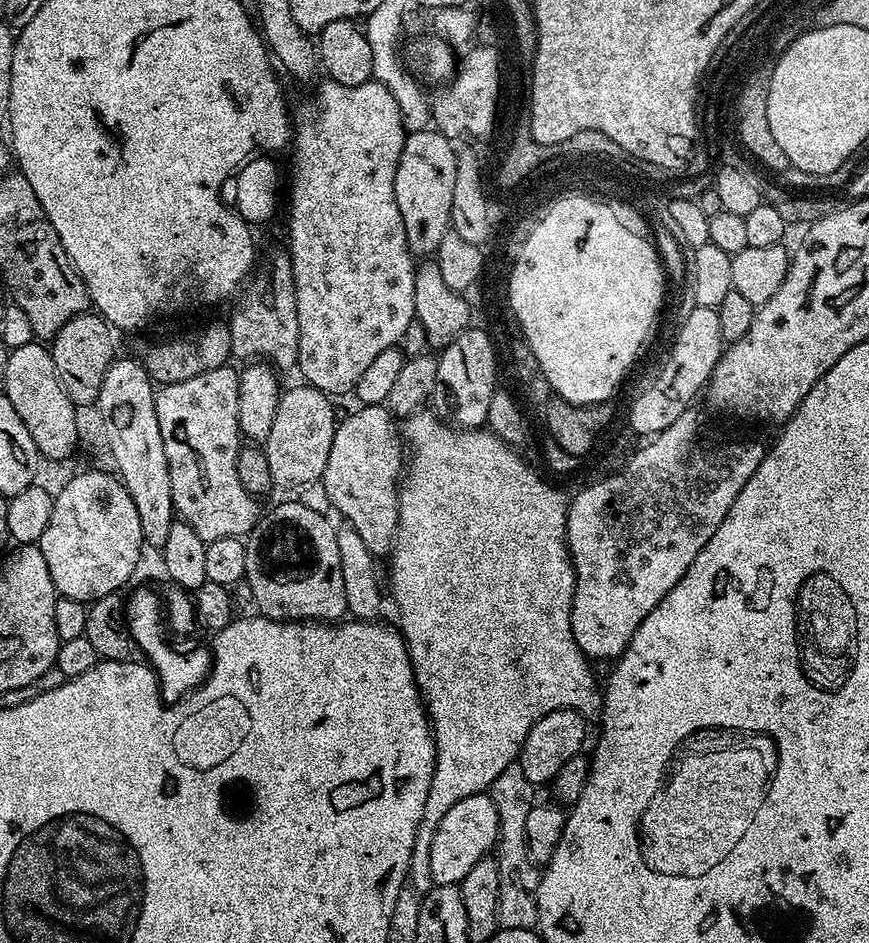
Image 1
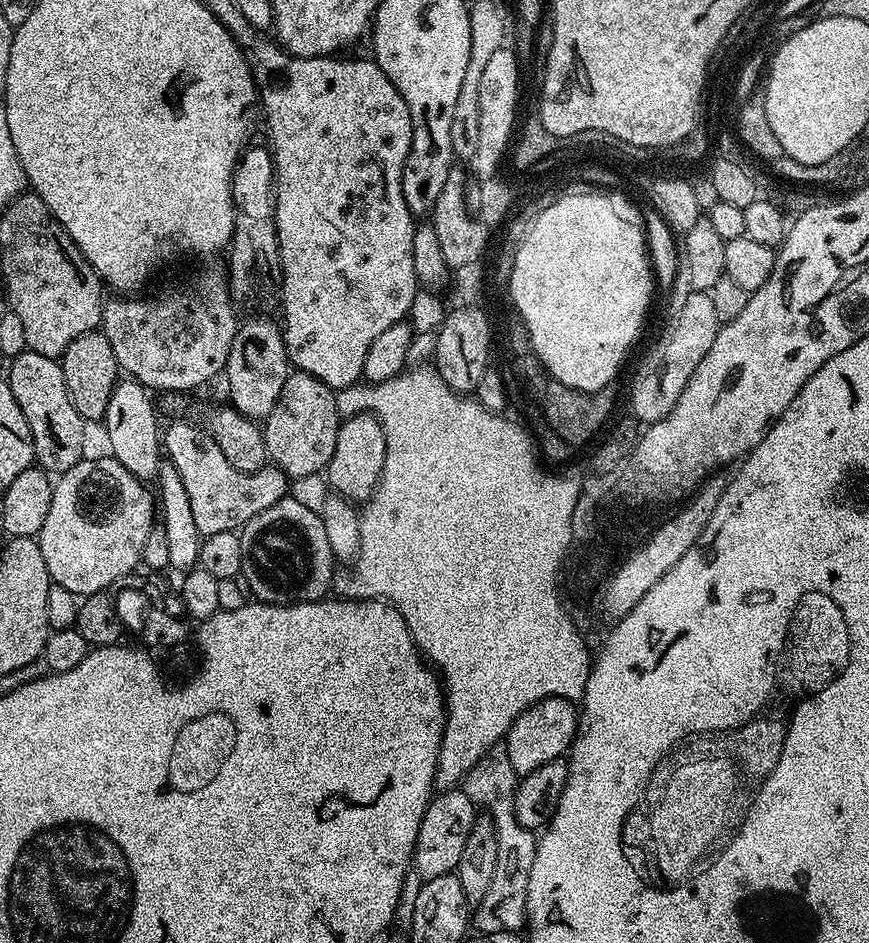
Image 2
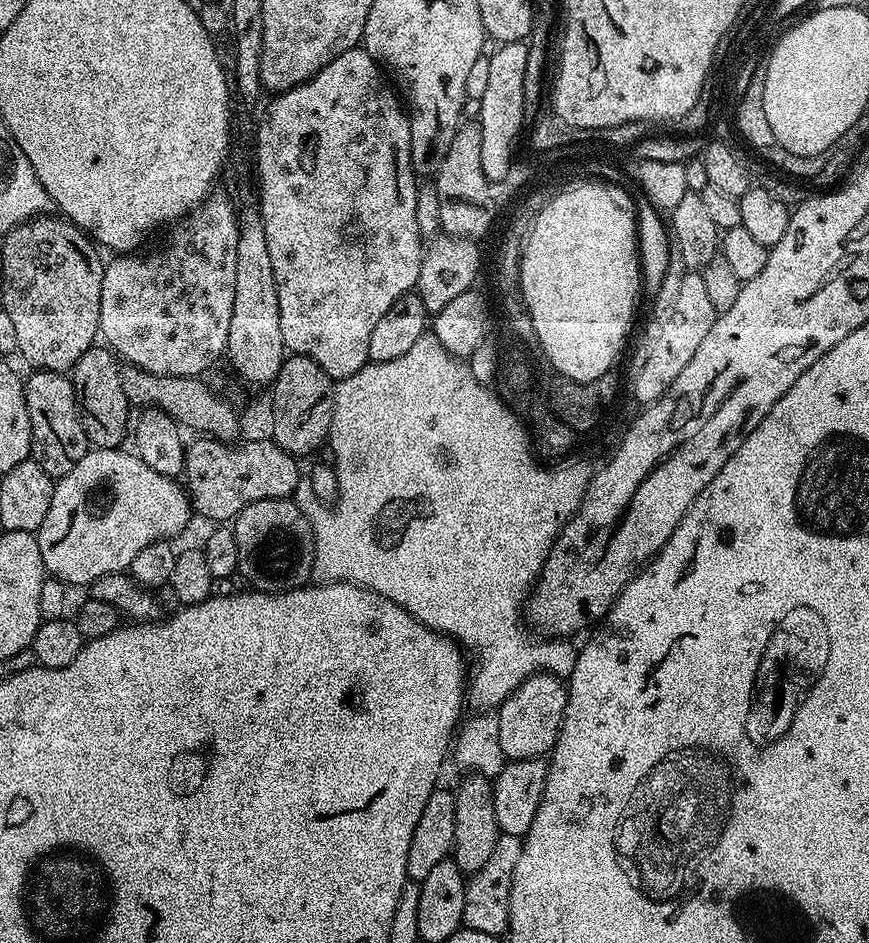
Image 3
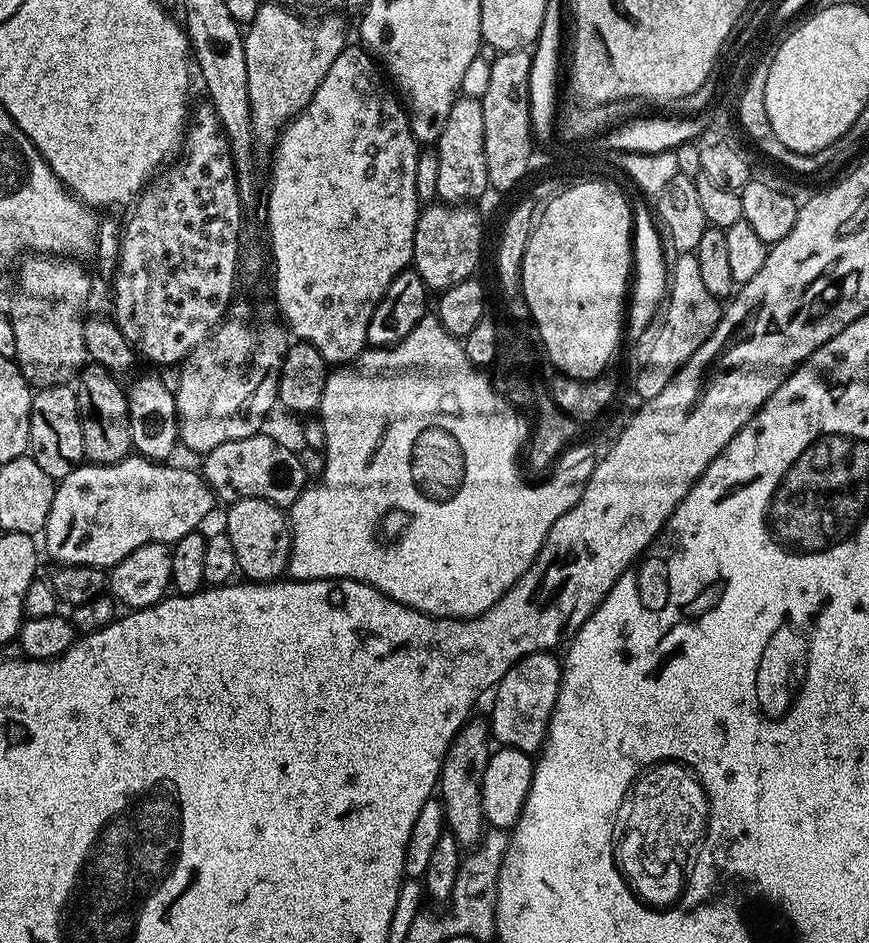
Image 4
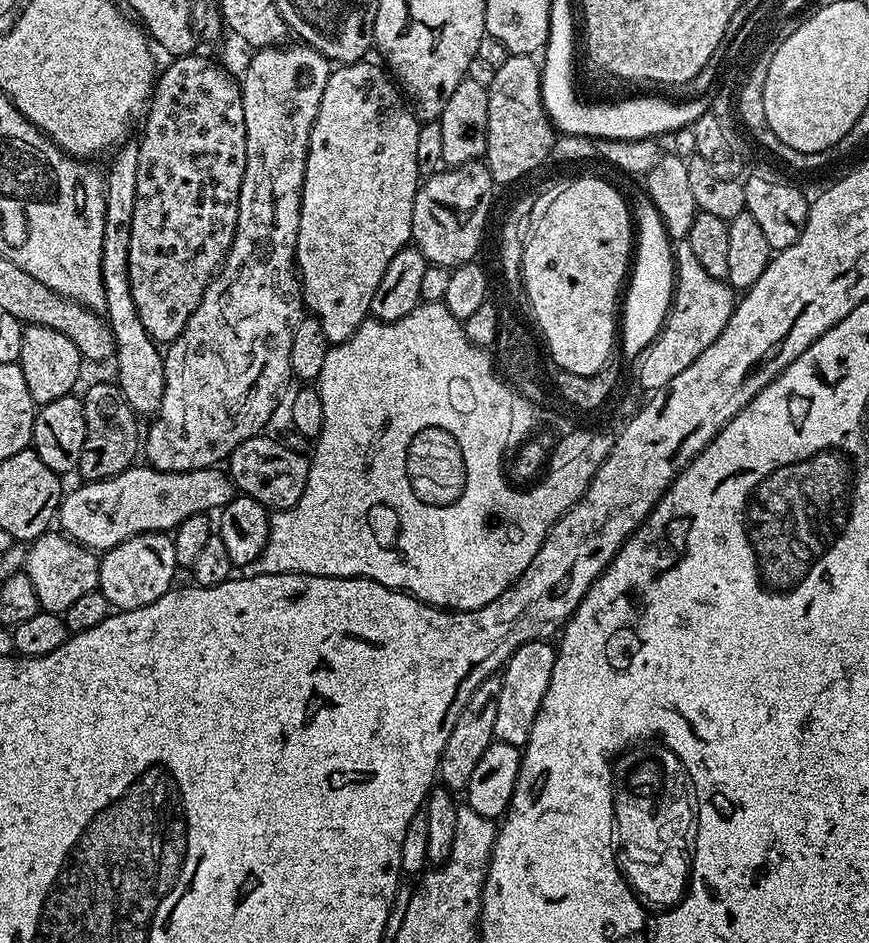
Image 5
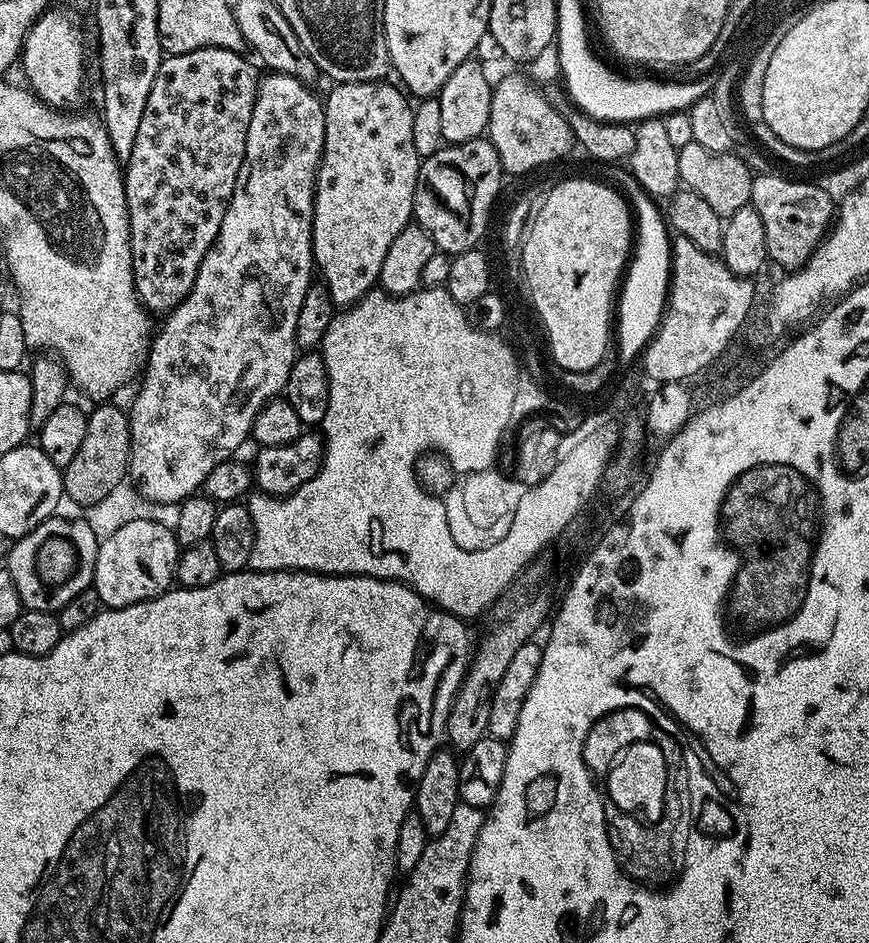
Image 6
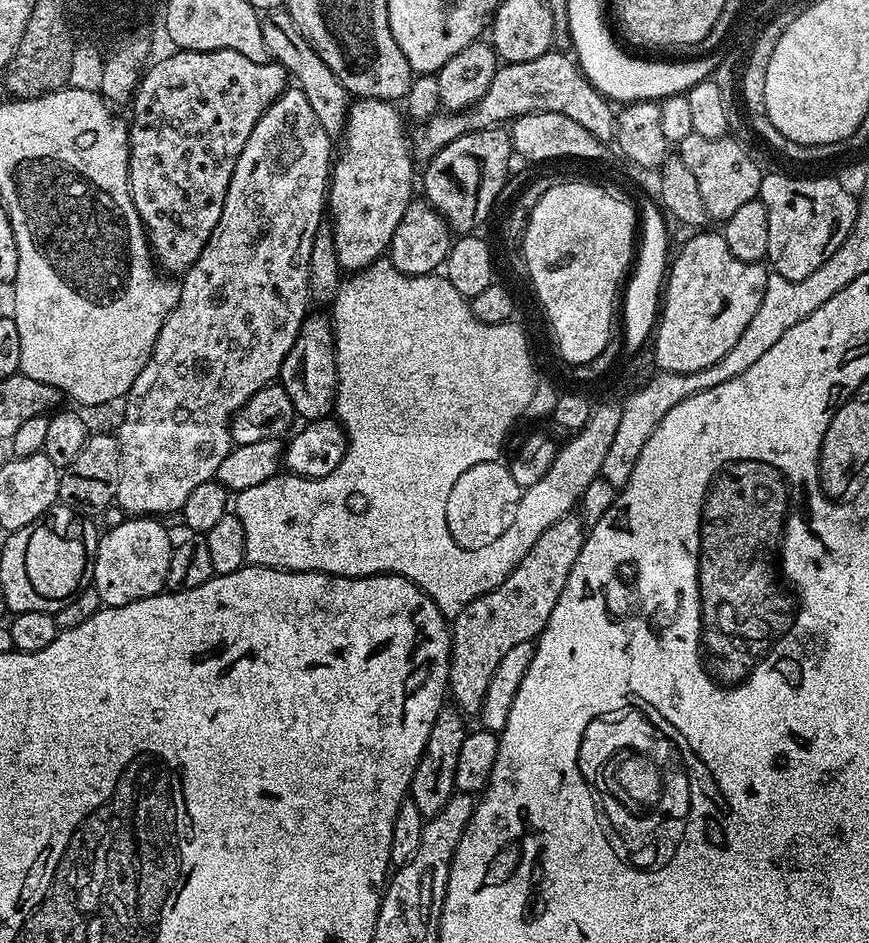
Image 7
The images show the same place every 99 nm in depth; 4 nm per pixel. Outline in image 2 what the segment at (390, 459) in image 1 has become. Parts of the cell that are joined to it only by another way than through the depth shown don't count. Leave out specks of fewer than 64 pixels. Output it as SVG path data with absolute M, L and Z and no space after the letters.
M359 412L341 423L333 457L326 467L327 482L335 495L343 496L351 502L366 502L376 491L385 462L386 434L379 419L371 412Z

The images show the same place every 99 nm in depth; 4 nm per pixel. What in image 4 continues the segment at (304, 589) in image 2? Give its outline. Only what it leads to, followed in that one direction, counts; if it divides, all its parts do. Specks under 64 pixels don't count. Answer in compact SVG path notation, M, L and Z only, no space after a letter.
M242 497L227 505L228 525L226 531L230 543L234 545L234 555L238 557L238 569L245 572L252 582L276 582L288 571L288 559L292 557L292 526L285 509L270 501L256 497Z

